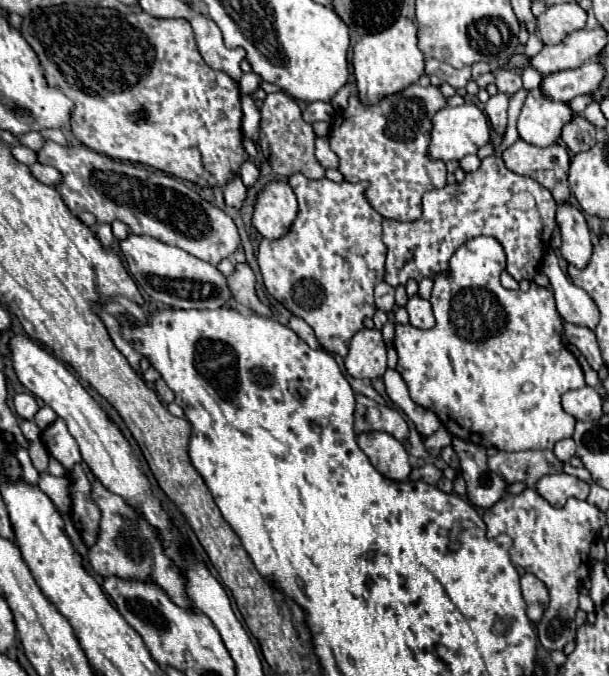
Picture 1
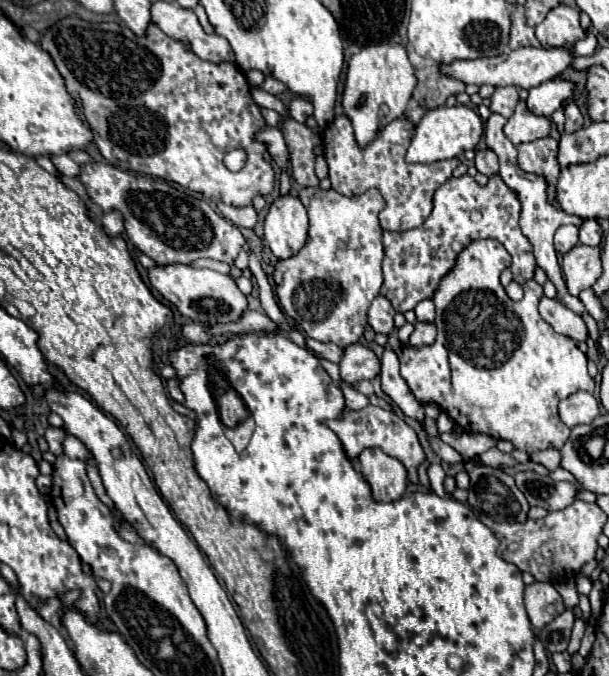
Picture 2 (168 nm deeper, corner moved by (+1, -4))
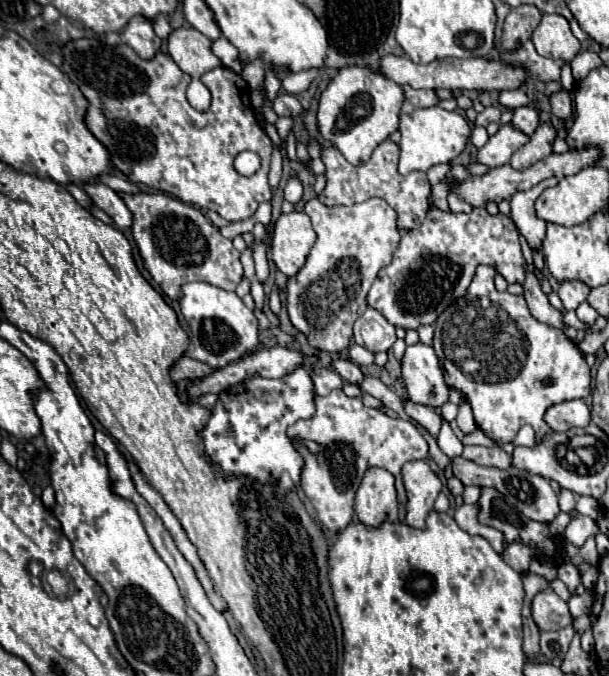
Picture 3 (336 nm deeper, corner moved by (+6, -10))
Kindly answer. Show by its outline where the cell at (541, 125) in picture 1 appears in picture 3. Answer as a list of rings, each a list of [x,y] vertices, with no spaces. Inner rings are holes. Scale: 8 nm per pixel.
[[[505,123],[493,137],[489,137],[487,145],[479,149],[479,161],[491,169],[499,165],[507,165],[511,159],[511,153],[517,151],[527,141],[529,141],[529,135],[525,135],[523,131],[517,131],[513,123]]]

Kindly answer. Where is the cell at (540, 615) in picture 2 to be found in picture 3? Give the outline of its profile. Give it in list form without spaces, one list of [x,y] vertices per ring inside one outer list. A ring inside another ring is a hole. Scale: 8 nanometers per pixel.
[[[541,591],[533,597],[533,621],[541,631],[557,631],[571,625],[567,603],[555,591]]]

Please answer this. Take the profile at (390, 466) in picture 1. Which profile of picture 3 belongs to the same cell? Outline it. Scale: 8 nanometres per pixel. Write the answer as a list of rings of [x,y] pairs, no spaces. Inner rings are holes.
[[[369,467],[355,495],[357,517],[365,525],[379,525],[381,521],[397,521],[397,509],[393,475],[381,467]]]

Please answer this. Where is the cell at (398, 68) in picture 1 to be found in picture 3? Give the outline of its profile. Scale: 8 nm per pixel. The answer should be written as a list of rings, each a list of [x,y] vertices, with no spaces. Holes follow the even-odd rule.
[[[345,67],[331,79],[327,89],[321,93],[317,121],[321,135],[333,143],[343,157],[353,163],[365,163],[373,149],[385,141],[397,127],[401,105],[405,103],[405,93],[401,85],[393,83],[389,77],[379,73],[373,67]]]

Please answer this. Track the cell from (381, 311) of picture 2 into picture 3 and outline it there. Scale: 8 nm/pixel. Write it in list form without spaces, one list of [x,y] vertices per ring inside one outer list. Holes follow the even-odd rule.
[[[367,307],[355,323],[355,343],[373,353],[391,349],[395,339],[395,327],[373,307]]]

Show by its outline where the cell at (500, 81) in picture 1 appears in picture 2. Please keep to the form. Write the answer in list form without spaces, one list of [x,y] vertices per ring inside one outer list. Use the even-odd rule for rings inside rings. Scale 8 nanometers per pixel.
[[[498,87],[490,99],[490,111],[502,117],[510,117],[518,103],[518,89],[516,87]]]

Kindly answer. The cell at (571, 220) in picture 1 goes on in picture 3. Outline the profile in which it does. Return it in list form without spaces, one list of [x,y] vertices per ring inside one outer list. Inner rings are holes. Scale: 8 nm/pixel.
[[[565,281],[565,283],[559,285],[557,293],[559,293],[565,309],[571,311],[571,309],[577,309],[577,305],[587,299],[589,291],[591,289],[585,287],[585,283],[581,283],[581,281]]]

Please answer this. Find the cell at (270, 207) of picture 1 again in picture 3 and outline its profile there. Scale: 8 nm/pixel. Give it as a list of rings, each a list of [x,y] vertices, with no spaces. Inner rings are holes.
[[[295,209],[291,213],[281,213],[273,225],[273,239],[271,239],[271,259],[277,269],[293,277],[305,263],[309,249],[315,243],[315,231],[311,227],[309,217]]]

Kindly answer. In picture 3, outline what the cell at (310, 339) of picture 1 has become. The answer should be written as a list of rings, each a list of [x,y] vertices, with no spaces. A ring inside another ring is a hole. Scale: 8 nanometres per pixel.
[[[337,357],[337,359],[331,361],[331,365],[333,365],[335,371],[337,371],[341,377],[345,377],[349,383],[361,383],[361,381],[363,381],[361,369],[359,369],[355,363],[351,363],[349,359]]]

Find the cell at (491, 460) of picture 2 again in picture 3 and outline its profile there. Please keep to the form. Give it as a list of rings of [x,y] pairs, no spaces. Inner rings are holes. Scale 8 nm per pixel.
[[[465,447],[463,449],[463,457],[483,465],[483,467],[497,467],[497,469],[505,469],[511,465],[511,459],[505,451],[501,449],[487,449],[487,447]]]

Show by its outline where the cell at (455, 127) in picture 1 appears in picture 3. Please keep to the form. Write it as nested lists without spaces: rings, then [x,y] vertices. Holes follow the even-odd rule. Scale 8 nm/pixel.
[[[441,107],[417,109],[409,115],[401,115],[401,157],[399,157],[399,173],[407,175],[411,171],[427,171],[433,165],[453,161],[467,145],[471,127],[463,115],[457,111],[445,111]]]

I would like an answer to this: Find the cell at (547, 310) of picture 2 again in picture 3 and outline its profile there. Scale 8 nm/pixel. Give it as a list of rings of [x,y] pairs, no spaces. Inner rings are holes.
[[[527,273],[527,279],[525,279],[525,283],[523,283],[523,289],[525,289],[525,291],[523,291],[523,297],[525,297],[527,305],[529,305],[529,311],[531,311],[531,315],[533,315],[537,321],[547,323],[547,325],[557,327],[557,329],[565,329],[565,327],[567,327],[565,321],[563,321],[563,313],[557,311],[557,309],[549,303],[547,295],[545,295],[543,289],[541,289],[539,279],[537,279],[533,273]]]

